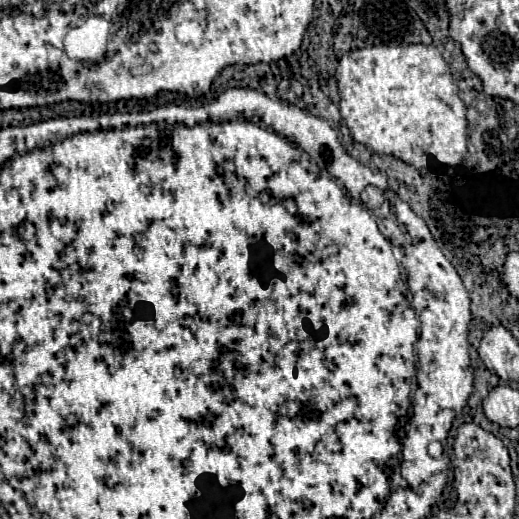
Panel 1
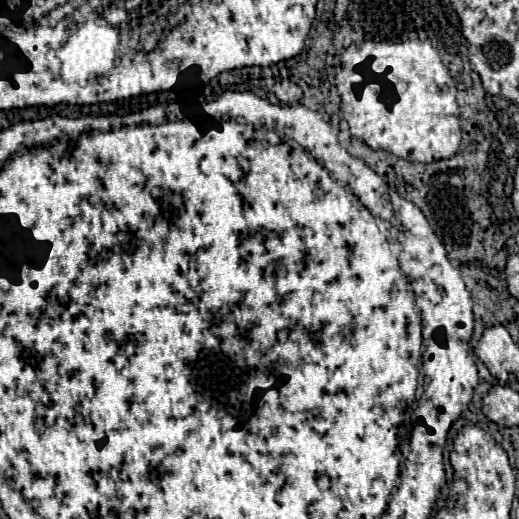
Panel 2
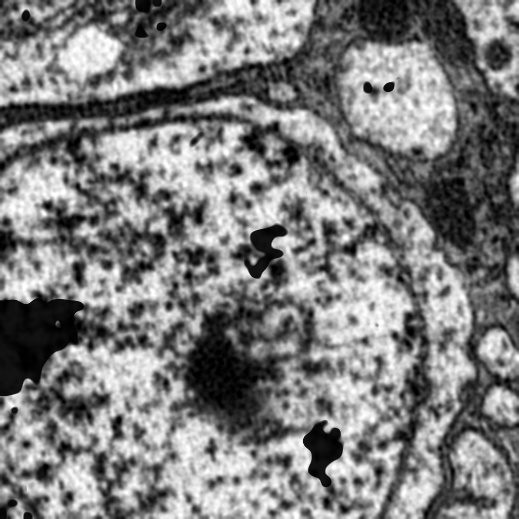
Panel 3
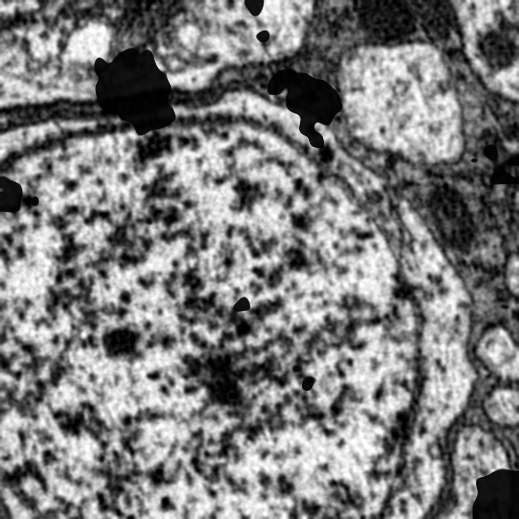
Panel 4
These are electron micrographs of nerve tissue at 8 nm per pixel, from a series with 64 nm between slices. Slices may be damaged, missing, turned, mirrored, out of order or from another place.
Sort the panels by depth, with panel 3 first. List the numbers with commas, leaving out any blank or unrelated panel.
3, 2, 4, 1

